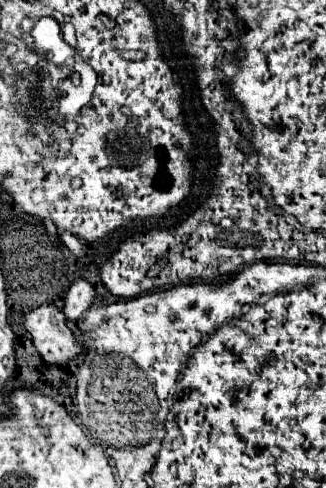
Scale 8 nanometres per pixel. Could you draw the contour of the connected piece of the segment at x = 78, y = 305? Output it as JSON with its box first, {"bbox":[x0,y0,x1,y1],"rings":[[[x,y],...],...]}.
{"bbox":[63,279,95,321],"rings":[[[75,279],[65,295],[65,305],[63,305],[63,313],[69,321],[77,321],[83,311],[87,311],[91,307],[91,301],[95,297],[95,289],[91,287],[91,283],[87,283],[85,279]]]}

